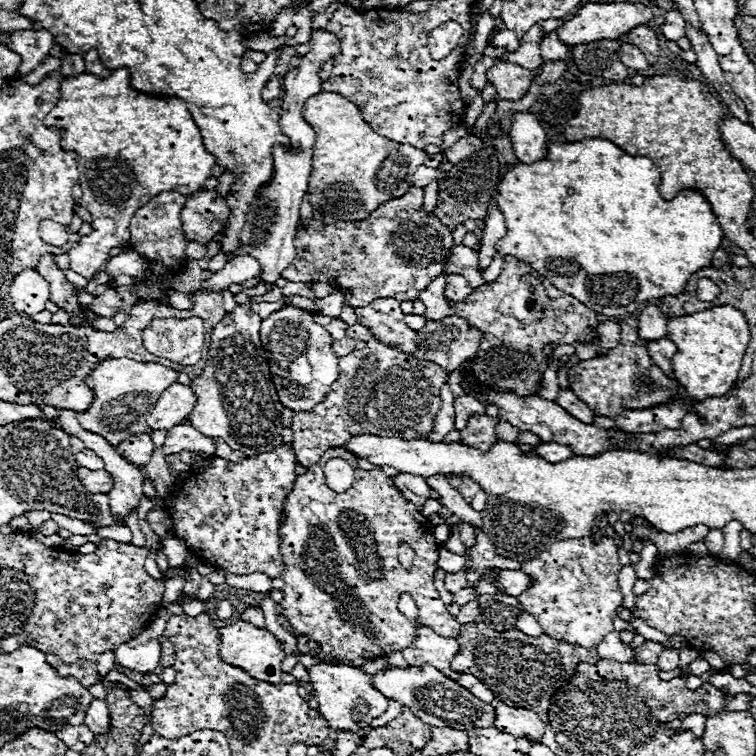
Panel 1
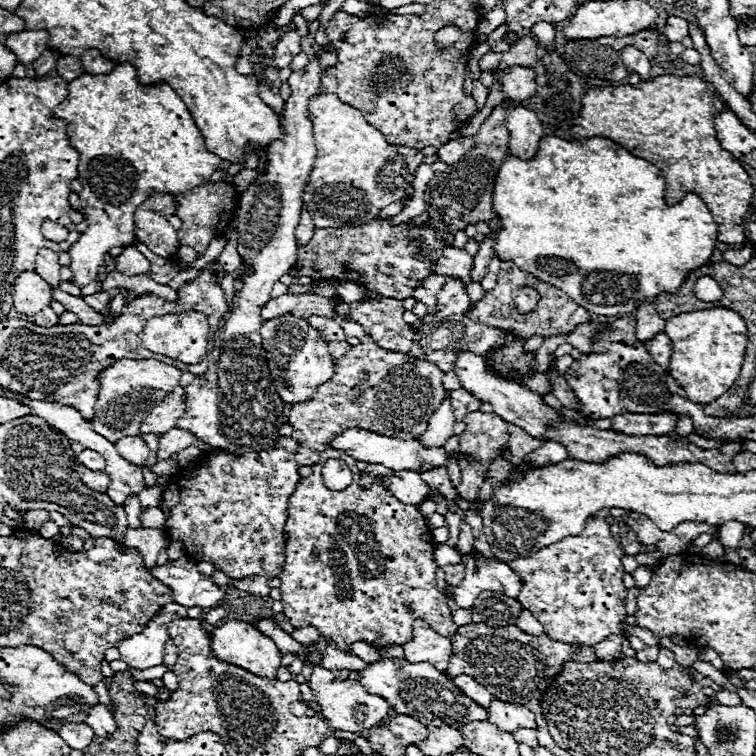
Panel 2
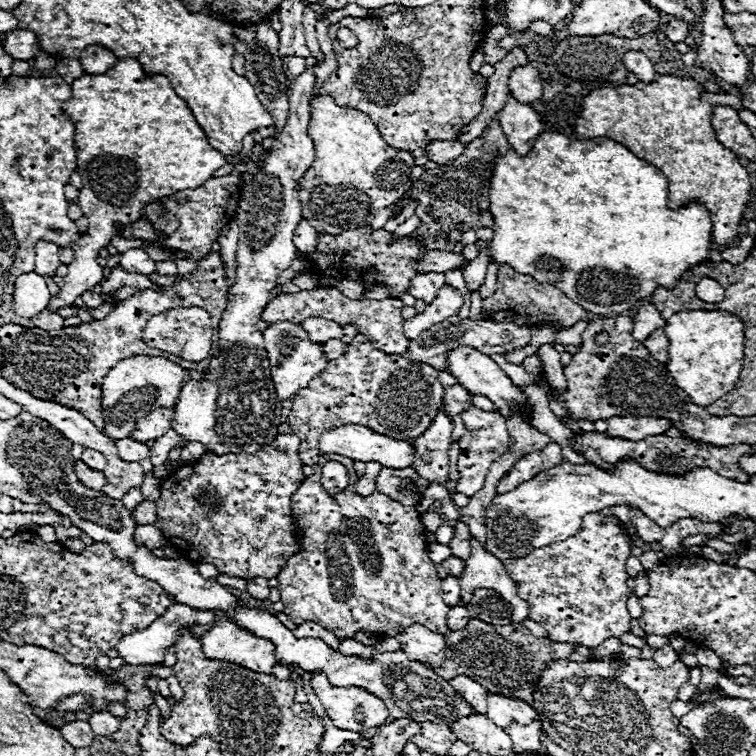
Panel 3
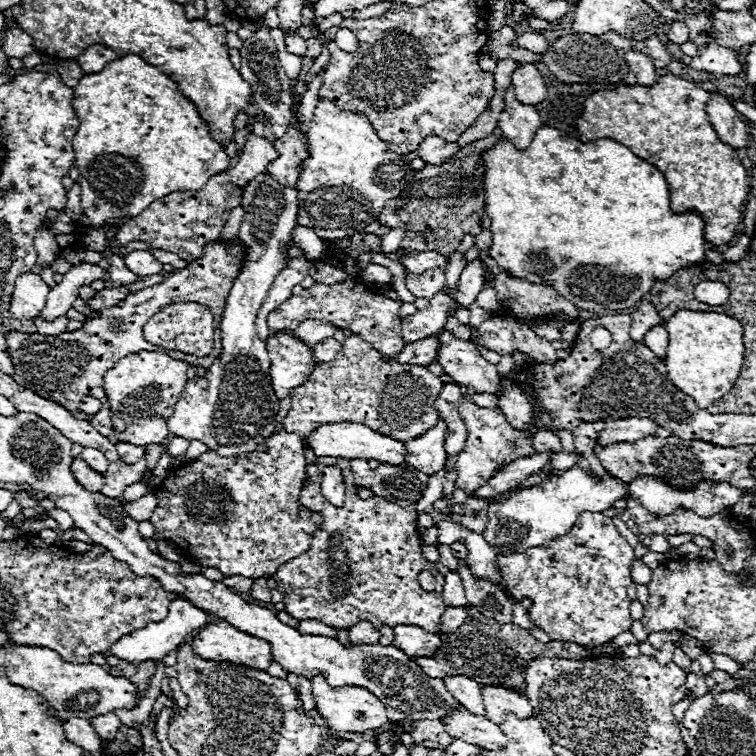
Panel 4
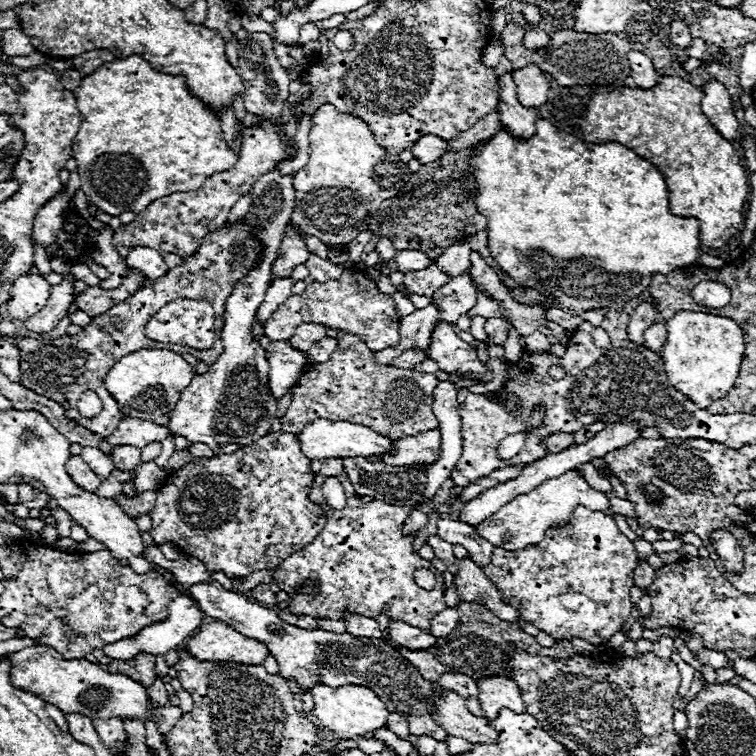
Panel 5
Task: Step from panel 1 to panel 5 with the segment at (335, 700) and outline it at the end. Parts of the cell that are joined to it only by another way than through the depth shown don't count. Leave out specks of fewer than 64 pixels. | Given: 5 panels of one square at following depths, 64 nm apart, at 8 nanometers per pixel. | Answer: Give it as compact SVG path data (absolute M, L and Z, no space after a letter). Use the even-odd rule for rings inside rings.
M354 684L340 686L340 688L314 686L312 688L312 698L314 698L314 710L312 710L312 714L322 722L324 728L332 730L334 734L338 734L342 738L362 736L366 732L374 732L374 730L386 726L388 708L386 708L386 704L370 688L354 686Z

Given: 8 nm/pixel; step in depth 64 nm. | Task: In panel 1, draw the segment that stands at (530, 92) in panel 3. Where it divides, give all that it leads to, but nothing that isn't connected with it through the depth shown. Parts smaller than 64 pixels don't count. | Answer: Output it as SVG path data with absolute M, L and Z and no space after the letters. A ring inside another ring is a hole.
M498 60L488 70L486 76L494 84L496 94L498 94L500 100L518 100L518 98L522 98L528 92L532 80L534 80L532 70L526 70L518 64L508 64L508 62L502 62L502 60Z

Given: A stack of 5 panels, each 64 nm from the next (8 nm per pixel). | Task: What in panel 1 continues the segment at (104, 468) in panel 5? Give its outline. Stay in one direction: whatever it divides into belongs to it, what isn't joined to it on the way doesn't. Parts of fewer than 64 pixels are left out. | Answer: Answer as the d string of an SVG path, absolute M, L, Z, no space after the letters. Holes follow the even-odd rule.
M86 448L76 454L76 462L78 462L78 466L86 466L86 468L90 468L90 470L102 470L102 468L104 468L102 458L100 458L96 452L86 450Z

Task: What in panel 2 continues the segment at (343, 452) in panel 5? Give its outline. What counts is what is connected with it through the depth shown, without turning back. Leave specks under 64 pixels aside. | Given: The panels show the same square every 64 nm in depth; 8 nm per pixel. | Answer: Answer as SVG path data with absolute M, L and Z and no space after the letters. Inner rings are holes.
M350 428L344 430L342 434L334 436L328 446L332 450L340 450L344 454L350 454L354 460L368 462L368 464L384 464L390 470L428 470L432 466L446 466L448 464L448 454L442 448L432 448L426 450L418 440L400 440L400 438L390 438L382 436L364 428Z

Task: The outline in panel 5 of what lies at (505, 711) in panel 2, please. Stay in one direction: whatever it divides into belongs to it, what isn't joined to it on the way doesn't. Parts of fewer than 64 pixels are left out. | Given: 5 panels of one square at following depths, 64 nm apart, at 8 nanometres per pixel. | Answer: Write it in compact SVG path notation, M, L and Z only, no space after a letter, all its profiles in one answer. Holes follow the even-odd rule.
M502 674L502 676L488 676L488 678L480 678L478 682L478 702L484 710L486 718L496 718L498 710L502 708L510 708L514 712L526 712L520 688L516 686L516 682Z

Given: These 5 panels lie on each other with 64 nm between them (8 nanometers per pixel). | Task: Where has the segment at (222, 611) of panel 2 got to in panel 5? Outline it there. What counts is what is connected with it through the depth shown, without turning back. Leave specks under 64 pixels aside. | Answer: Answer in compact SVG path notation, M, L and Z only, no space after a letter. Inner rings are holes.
M180 596L180 598L174 598L168 606L168 620L166 622L158 622L154 626L148 626L146 630L142 630L142 634L136 634L134 638L128 638L126 642L114 642L110 646L104 646L102 652L112 658L112 660L122 660L122 658L134 658L134 654L138 652L148 652L148 654L166 654L168 650L172 648L178 648L180 644L184 644L184 640L188 636L192 636L192 632L196 628L200 628L202 624L202 618L204 618L204 612L196 606L194 598L190 596Z

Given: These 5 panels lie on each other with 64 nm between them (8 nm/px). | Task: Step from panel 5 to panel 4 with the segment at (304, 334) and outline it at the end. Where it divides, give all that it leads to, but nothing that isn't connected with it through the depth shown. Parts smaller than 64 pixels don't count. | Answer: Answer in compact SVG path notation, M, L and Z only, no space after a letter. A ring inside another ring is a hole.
M302 322L302 326L298 326L296 330L296 338L300 338L306 346L314 346L330 336L334 336L334 326L330 326L328 322Z

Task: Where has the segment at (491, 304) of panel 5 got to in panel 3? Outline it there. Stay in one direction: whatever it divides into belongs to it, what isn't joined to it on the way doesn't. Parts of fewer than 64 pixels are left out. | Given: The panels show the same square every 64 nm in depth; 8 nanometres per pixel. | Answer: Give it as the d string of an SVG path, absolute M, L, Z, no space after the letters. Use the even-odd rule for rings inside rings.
M490 264L488 266L488 274L486 274L486 280L480 288L480 298L490 298L490 294L494 294L496 290L496 272L498 272L498 264Z

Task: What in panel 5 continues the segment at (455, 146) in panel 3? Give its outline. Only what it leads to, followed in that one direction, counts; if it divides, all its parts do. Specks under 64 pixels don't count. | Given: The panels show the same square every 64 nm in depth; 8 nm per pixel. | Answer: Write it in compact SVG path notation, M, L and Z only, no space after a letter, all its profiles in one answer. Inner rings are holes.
M426 134L426 136L418 138L410 150L416 160L426 164L426 162L434 162L446 154L446 142L434 134Z

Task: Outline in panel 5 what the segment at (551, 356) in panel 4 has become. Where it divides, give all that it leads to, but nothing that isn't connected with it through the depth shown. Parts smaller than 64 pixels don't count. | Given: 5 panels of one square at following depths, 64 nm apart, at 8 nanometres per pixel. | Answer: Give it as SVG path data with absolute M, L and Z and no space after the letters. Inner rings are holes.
M490 318L490 320L486 320L486 336L492 338L494 342L498 342L498 344L504 344L506 334L508 334L506 324L508 322L502 320L502 318ZM534 332L530 336L522 336L520 338L520 344L524 350L548 350L550 352L550 342L548 342L548 336L544 336L542 332Z

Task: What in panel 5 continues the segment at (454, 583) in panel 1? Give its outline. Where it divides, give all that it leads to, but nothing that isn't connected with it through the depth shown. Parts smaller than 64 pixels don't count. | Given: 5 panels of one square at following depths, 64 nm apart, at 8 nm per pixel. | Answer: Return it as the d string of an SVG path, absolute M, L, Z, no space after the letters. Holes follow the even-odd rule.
M432 534L432 536L428 536L426 544L430 544L430 546L432 546L432 550L434 550L436 558L440 558L444 564L448 564L448 566L450 566L450 564L454 564L454 562L456 562L456 558L454 558L454 554L452 554L452 544L450 544L450 542L446 542L446 540L438 538L436 534Z

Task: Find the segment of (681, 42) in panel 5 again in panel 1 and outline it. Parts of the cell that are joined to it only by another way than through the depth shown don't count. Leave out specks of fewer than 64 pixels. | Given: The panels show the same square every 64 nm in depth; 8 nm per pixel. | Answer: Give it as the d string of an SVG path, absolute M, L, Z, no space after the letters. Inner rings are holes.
M668 12L666 20L662 24L662 34L668 40L680 40L682 36L686 36L686 20L682 18L680 12Z

